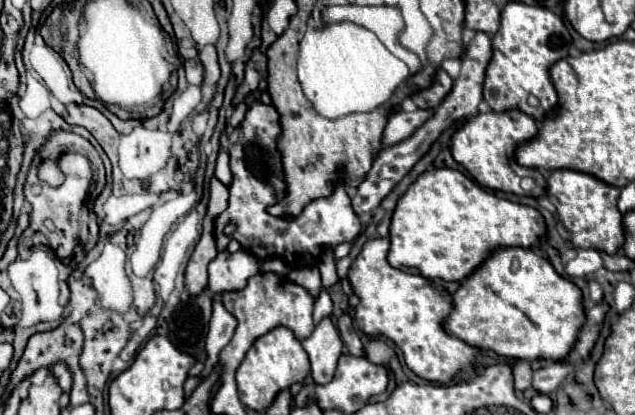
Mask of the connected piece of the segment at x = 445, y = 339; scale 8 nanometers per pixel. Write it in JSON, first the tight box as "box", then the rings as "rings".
{"box":[349,238,479,384],"rings":[[[389,238],[369,240],[369,242],[365,242],[361,254],[355,258],[355,262],[349,268],[349,282],[353,286],[353,292],[359,298],[359,306],[355,306],[355,316],[353,316],[355,326],[369,338],[383,336],[383,338],[391,340],[403,352],[403,358],[405,358],[405,364],[409,366],[409,370],[413,370],[419,378],[437,382],[437,384],[447,384],[461,370],[467,370],[479,362],[479,350],[445,332],[443,324],[453,308],[451,294],[439,292],[439,288],[423,276],[403,274],[401,270],[395,270],[387,262],[387,252],[389,252]]]}

